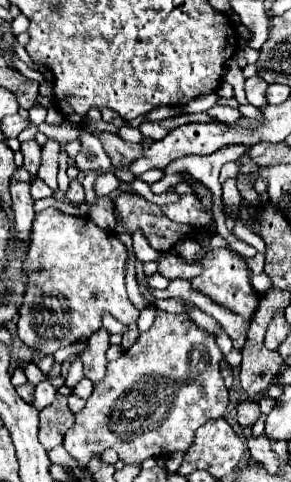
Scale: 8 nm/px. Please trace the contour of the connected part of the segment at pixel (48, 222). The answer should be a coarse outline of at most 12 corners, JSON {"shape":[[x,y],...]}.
{"shape":[[36,214],[20,340],[54,354],[140,312],[126,246],[88,218]]}

